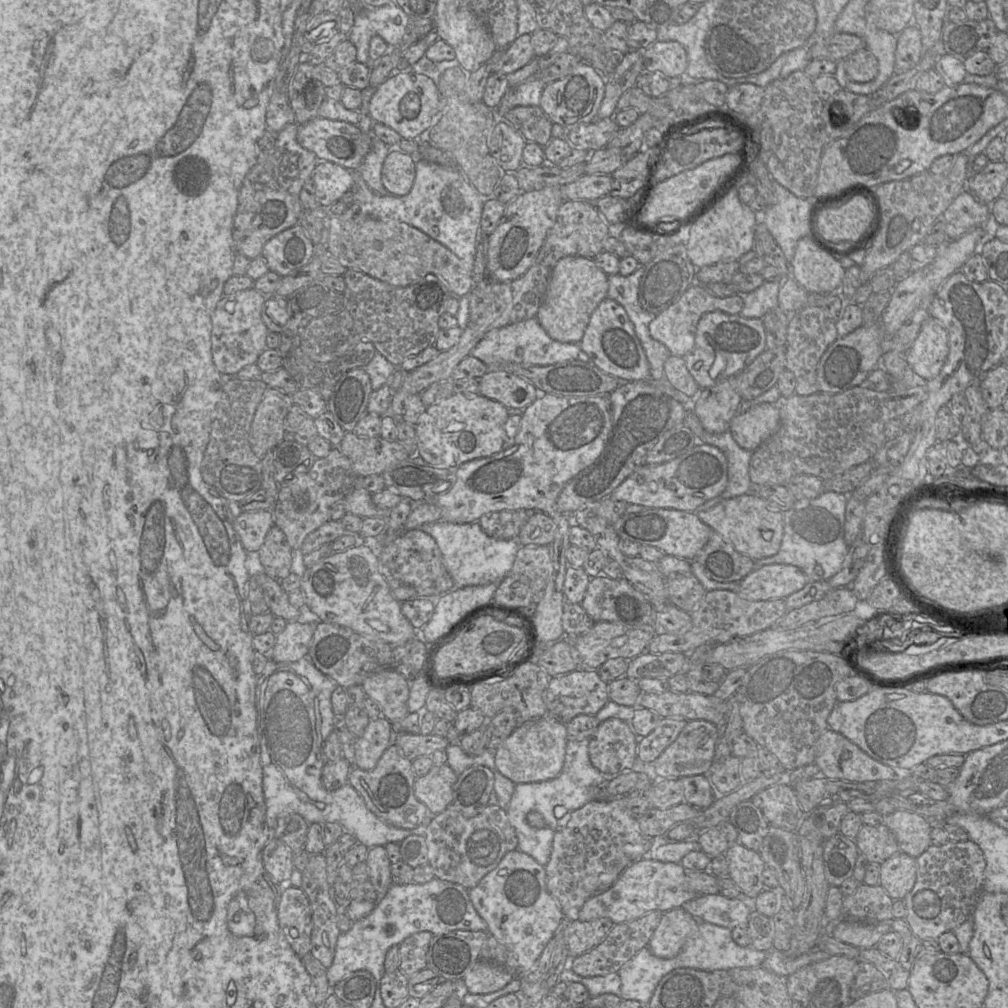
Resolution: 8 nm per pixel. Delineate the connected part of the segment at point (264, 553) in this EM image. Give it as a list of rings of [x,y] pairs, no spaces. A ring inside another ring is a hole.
[[[278,526],[268,531],[258,553],[264,572],[270,577],[281,580],[291,573],[294,549]]]

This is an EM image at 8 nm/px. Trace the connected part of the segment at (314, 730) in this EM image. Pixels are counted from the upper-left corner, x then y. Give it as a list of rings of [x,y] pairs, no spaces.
[[[308,656],[290,663],[277,663],[268,658],[263,672],[257,675],[256,711],[262,788],[269,829],[275,829],[281,814],[296,813],[309,824],[338,823],[367,848],[387,843],[400,844],[410,835],[425,837],[433,816],[427,817],[414,829],[397,828],[374,815],[350,784],[346,783],[335,791],[328,791],[323,786],[323,746],[330,733],[337,729],[338,718],[332,709],[331,696],[338,686],[335,680],[318,670]]]

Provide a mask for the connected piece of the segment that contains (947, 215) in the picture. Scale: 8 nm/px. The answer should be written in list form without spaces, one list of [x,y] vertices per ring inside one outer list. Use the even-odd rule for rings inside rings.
[[[963,190],[941,216],[948,240],[955,240],[990,220],[990,204],[979,201],[969,190]]]

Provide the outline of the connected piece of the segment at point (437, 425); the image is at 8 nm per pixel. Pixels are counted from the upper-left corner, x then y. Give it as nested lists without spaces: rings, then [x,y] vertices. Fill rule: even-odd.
[[[455,393],[428,406],[419,418],[415,425],[417,455],[423,458],[428,466],[437,468],[457,468],[465,462],[495,455],[503,449],[505,444],[504,426],[508,418],[508,409],[500,402],[481,394]]]

